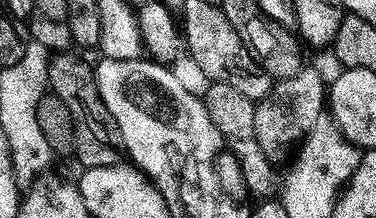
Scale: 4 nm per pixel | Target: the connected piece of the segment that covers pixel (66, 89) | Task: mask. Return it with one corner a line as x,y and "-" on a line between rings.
57,54
52,57
49,61
49,88
51,89
52,95
60,98
64,104
66,110
69,112
69,117
73,120
73,125
75,126
75,130
77,131
77,147
75,149
76,155
81,155
82,165
85,168
107,168
113,164
118,163
119,156
117,156
117,148
119,152
119,145
121,144
121,133
117,130
117,123
113,121
111,118
111,114
107,110
107,106
103,102
103,98
99,94
99,90
97,89
97,77
95,75
94,69
92,67
89,68
84,64
83,61
80,60
77,56
69,56
70,54

